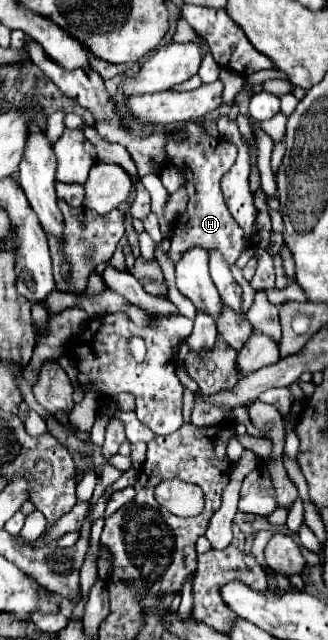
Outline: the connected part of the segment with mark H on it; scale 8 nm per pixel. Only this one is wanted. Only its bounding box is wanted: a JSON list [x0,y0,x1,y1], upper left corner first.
[166,124,254,264]

